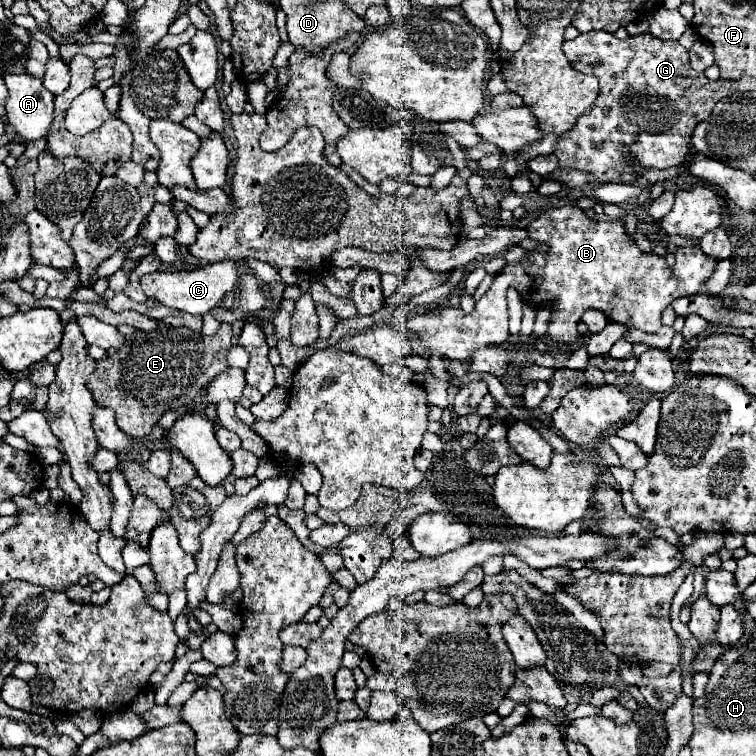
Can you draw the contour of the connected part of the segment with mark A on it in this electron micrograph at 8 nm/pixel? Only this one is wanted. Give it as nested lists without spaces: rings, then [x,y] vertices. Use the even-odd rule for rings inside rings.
[[[8,73],[4,81],[8,87],[6,115],[10,125],[26,141],[46,137],[52,123],[54,95],[46,91],[40,77],[28,73]]]

